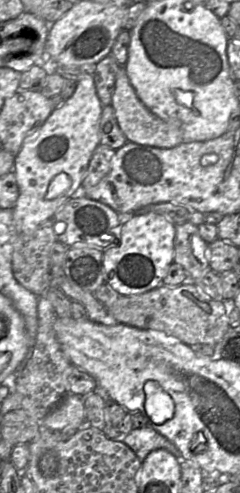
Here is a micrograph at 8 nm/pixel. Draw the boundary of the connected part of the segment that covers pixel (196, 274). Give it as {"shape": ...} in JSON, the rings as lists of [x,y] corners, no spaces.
{"shape":[[[189,221],[176,226],[174,263],[180,265],[190,280],[201,278],[210,270],[208,261],[208,244],[200,236],[198,227]]]}

